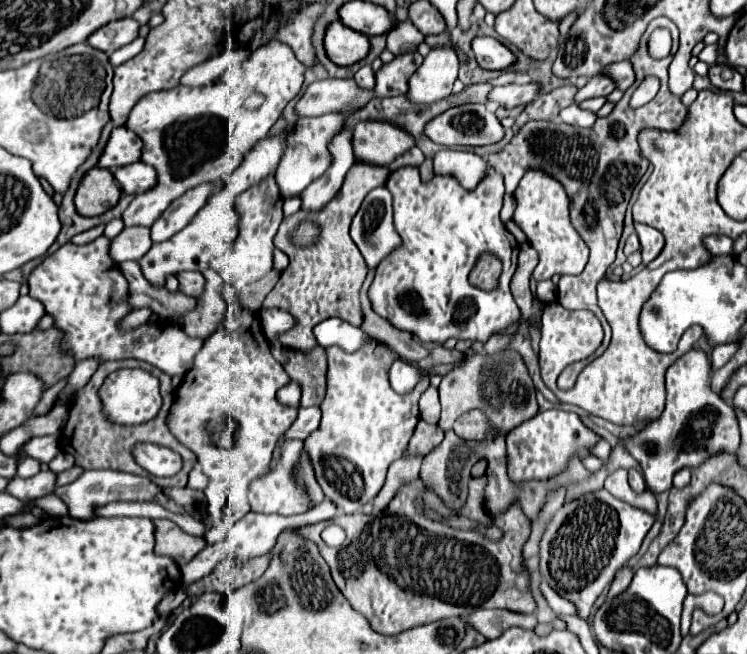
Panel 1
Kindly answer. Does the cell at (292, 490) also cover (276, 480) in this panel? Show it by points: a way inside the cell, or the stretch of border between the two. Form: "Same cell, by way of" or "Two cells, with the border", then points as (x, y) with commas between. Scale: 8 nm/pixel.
Same cell, by way of (284, 484)

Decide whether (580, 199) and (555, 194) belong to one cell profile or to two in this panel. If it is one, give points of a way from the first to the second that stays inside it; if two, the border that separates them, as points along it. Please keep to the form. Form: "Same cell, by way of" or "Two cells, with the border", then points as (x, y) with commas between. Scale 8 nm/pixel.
Two cells, with the border (516, 190), (521, 178), (531, 168), (548, 172), (551, 176), (556, 177), (565, 187), (567, 194), (569, 194), (571, 199), (571, 224), (583, 239)

